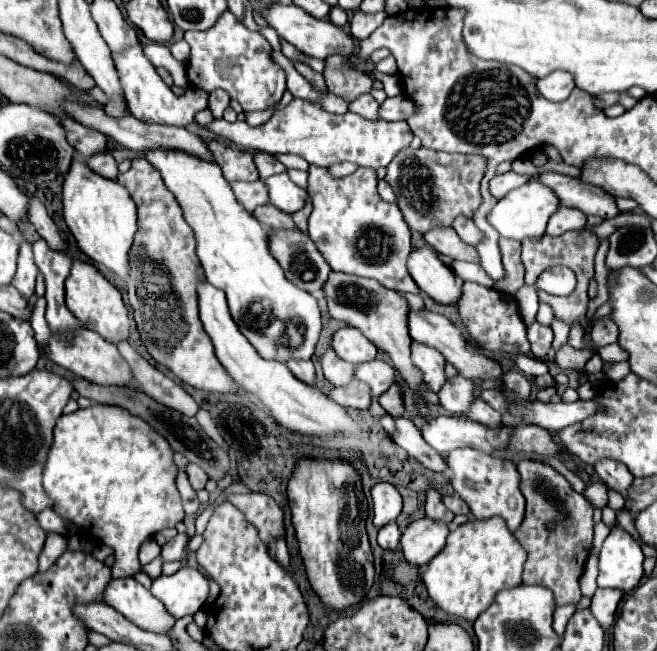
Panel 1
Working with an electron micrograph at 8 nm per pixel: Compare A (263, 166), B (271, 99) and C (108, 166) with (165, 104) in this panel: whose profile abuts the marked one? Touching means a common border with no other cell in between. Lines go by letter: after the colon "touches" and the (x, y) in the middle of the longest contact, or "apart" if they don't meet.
A: apart
B: touches (200, 88)
C: apart

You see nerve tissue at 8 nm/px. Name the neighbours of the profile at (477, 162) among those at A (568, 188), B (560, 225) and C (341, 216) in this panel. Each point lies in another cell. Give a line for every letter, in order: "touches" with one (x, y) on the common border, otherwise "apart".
A: apart
B: apart
C: touches (403, 217)

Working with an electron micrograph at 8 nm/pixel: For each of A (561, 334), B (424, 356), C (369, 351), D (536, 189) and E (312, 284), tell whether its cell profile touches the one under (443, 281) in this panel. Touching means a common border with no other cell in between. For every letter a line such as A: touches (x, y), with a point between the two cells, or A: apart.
A: apart
B: apart
C: apart
D: apart
E: apart

